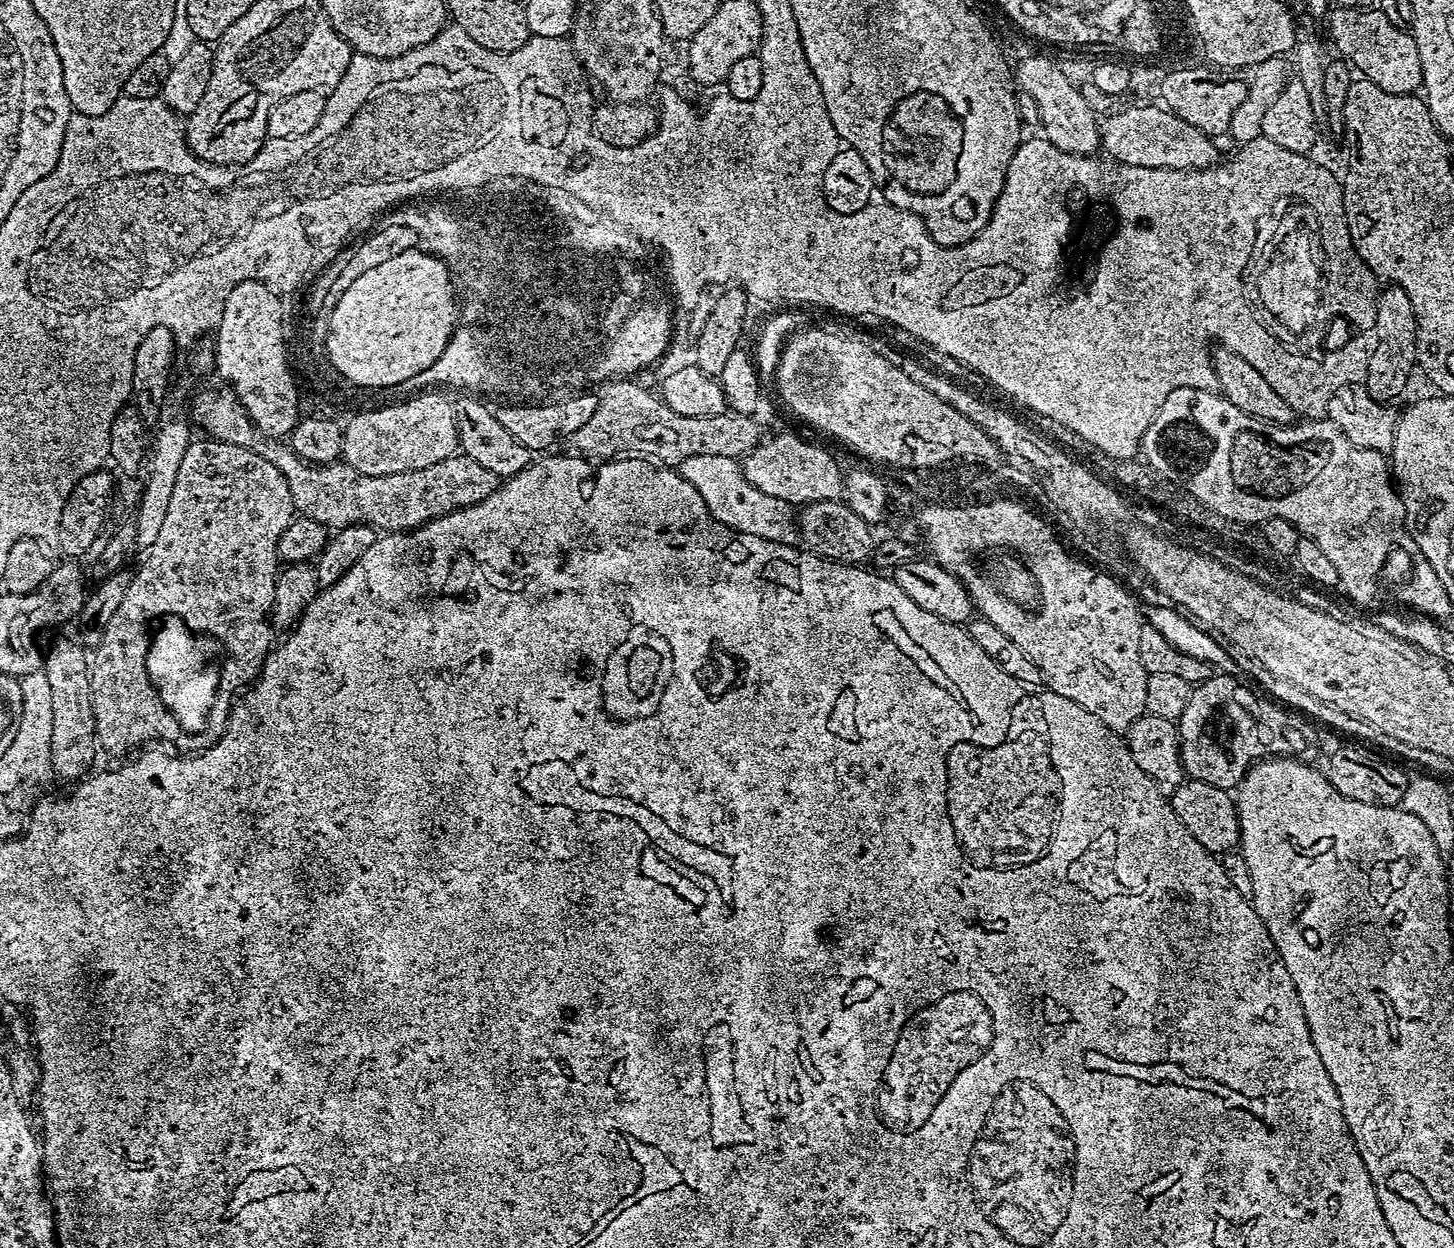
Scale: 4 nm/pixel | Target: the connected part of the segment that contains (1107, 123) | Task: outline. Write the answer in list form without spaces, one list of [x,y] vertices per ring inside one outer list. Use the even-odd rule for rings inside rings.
[[[1159,103],[1156,104],[1144,104],[1141,108],[1120,106],[1116,112],[1103,117],[1100,124],[1103,151],[1108,151],[1105,153],[1117,164],[1126,166],[1203,168],[1211,165],[1217,159],[1217,141],[1202,130],[1190,126],[1190,122],[1182,122],[1182,118]]]

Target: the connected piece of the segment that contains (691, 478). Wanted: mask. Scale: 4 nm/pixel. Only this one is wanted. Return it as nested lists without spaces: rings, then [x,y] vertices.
[[[699,455],[686,458],[678,467],[679,474],[698,490],[706,510],[718,522],[730,526],[733,532],[754,534],[754,538],[766,538],[770,544],[795,545],[799,539],[798,518],[793,505],[782,498],[770,498],[762,494],[758,486],[750,486],[744,477],[744,469],[735,459],[715,455]]]

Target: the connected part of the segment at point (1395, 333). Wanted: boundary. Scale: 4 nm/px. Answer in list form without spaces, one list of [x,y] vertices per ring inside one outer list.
[[[1388,286],[1379,293],[1376,302],[1376,342],[1368,355],[1367,378],[1364,381],[1374,399],[1381,402],[1393,401],[1406,388],[1410,374],[1417,365],[1418,329],[1414,306],[1406,298],[1406,290]]]

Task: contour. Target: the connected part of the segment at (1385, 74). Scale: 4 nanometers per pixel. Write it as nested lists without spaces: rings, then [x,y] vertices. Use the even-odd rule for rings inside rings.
[[[1375,7],[1341,8],[1331,13],[1332,40],[1341,57],[1363,79],[1374,82],[1386,90],[1386,94],[1402,94],[1410,96],[1421,91],[1422,58],[1418,58],[1418,46],[1414,42],[1411,31],[1394,26],[1386,14]]]

